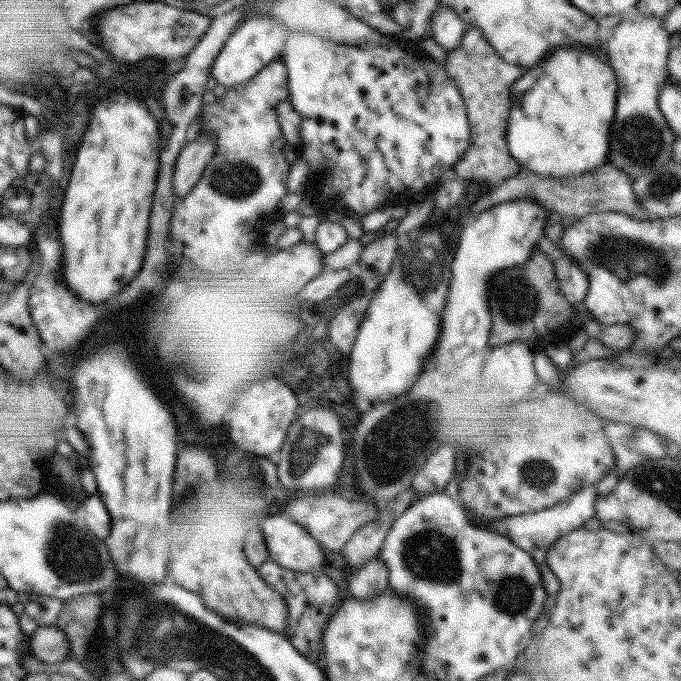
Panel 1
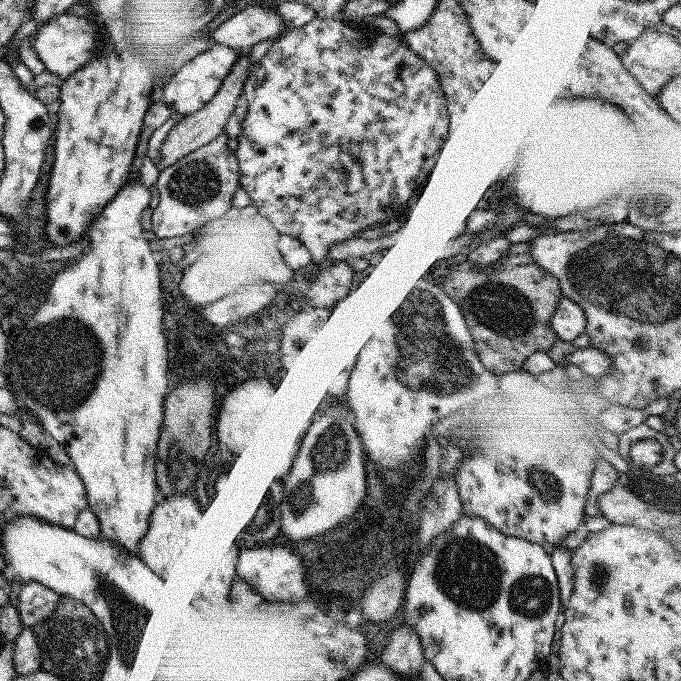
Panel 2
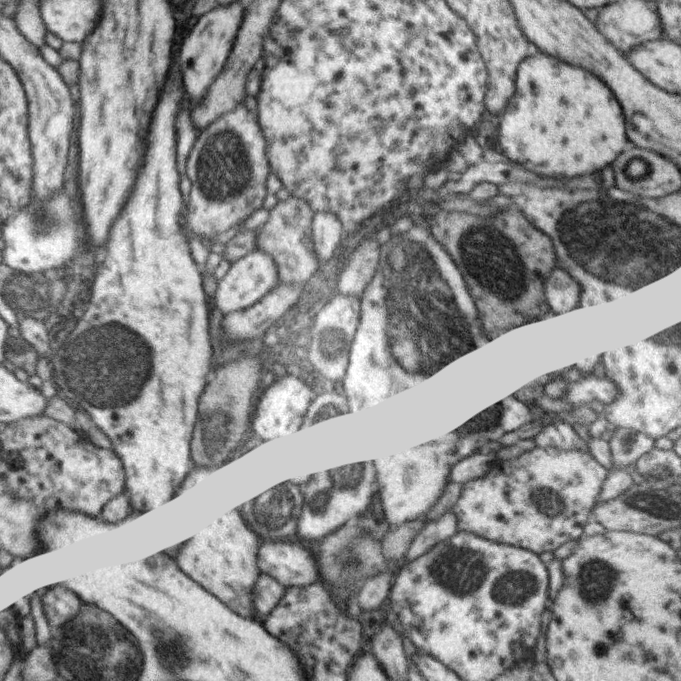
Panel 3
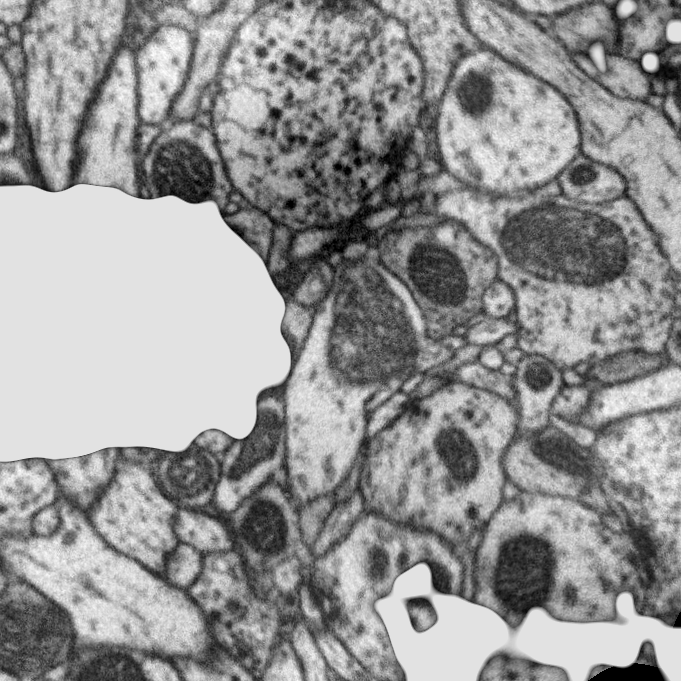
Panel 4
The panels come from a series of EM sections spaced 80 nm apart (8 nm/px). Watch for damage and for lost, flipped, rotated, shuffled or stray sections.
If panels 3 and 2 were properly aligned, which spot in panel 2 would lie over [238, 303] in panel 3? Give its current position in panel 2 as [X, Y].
[196, 299]

